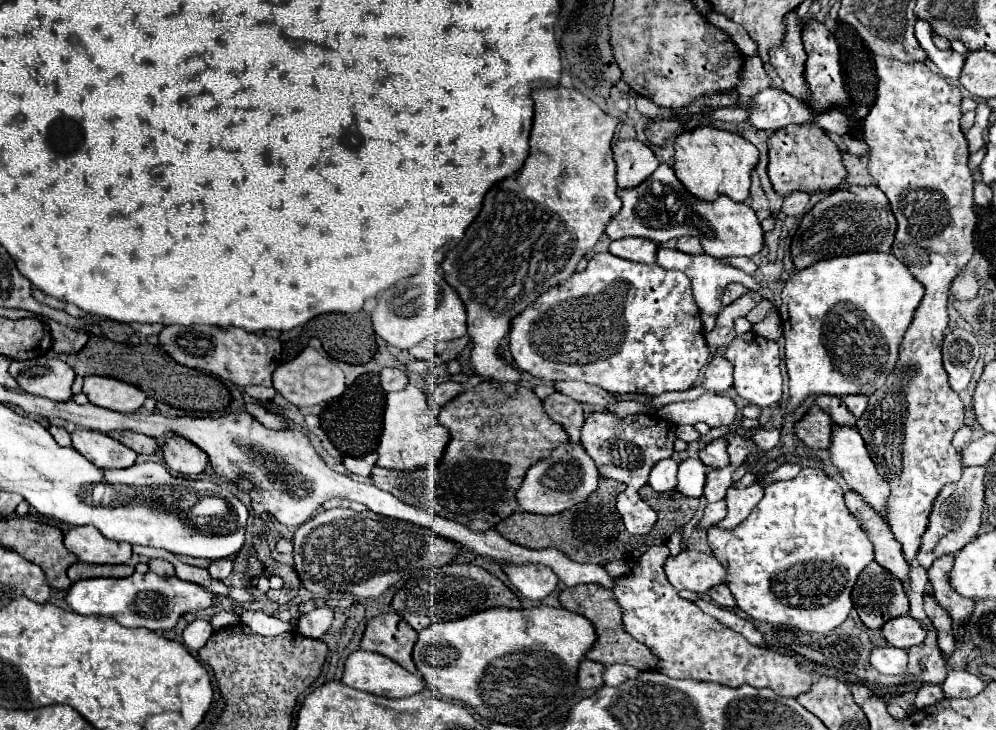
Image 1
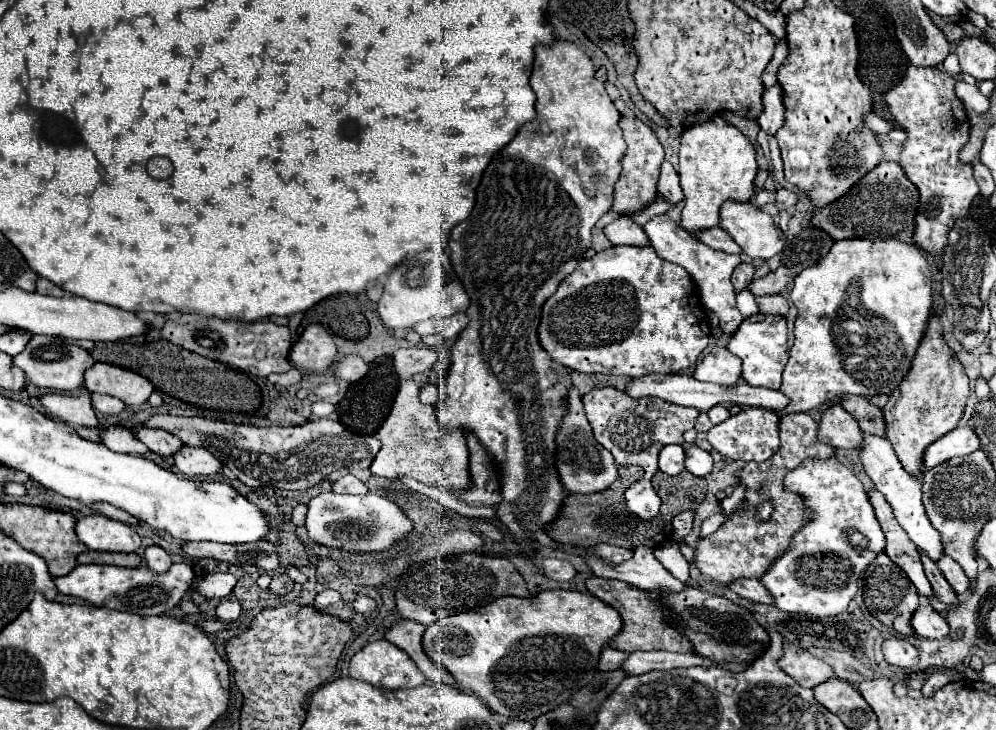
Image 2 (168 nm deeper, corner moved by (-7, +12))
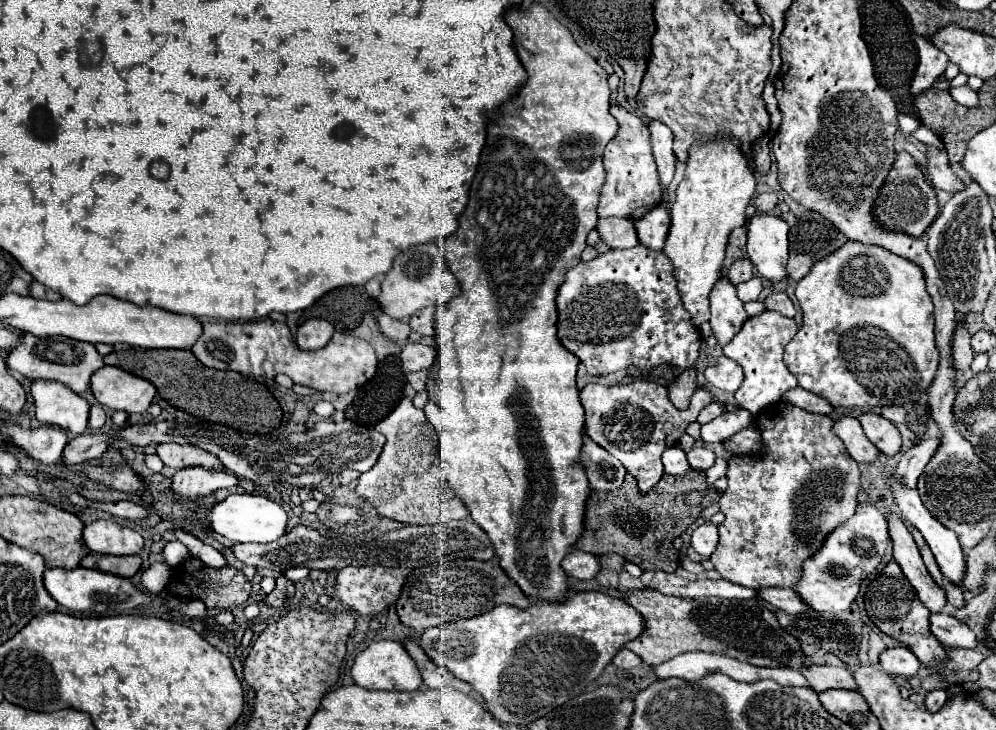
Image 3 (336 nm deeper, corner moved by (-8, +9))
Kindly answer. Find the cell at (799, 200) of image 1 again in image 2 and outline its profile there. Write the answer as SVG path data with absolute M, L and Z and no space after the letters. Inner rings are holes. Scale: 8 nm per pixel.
M785 188L777 190L775 206L777 206L779 210L785 210L785 208L789 208L789 206L795 206L795 202L797 202L797 196L795 196L791 190L785 190Z

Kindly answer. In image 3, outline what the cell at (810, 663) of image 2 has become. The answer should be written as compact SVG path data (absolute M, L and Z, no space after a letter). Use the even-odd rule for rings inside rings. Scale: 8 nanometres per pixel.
M806 665L800 669L806 677L810 687L820 693L826 689L858 689L852 673L842 667L828 667L828 665Z

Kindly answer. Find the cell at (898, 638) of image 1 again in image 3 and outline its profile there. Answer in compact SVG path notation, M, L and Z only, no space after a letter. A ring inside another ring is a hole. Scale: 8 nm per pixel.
M932 613L930 615L930 631L948 649L976 647L976 635L950 613Z

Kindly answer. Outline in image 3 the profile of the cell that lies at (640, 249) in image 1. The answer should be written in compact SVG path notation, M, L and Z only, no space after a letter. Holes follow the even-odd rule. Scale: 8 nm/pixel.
M618 217L598 219L596 229L600 233L600 239L610 249L630 249L640 243L632 219L618 219Z

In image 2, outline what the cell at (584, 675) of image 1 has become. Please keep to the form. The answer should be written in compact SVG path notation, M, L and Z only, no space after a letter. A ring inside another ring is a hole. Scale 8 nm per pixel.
M607 646L607 648L603 648L603 652L601 652L599 670L603 670L603 672L607 672L607 670L617 670L617 668L621 668L621 664L627 660L627 656L629 656L629 654L619 652L619 650Z

